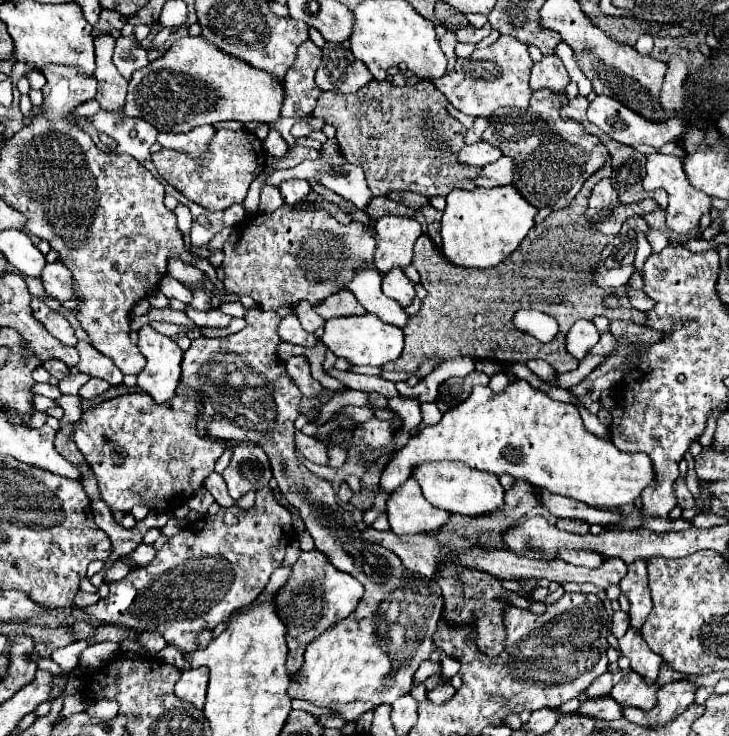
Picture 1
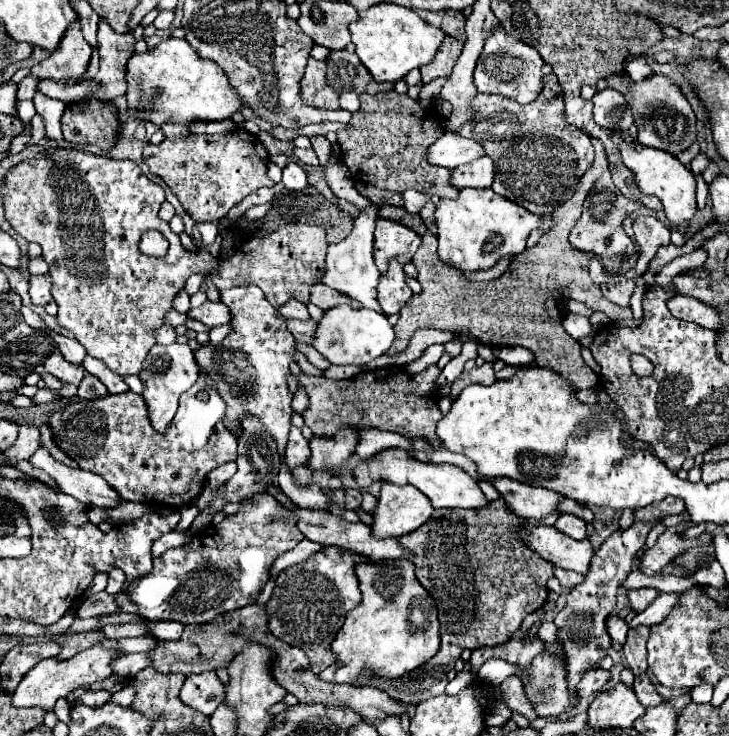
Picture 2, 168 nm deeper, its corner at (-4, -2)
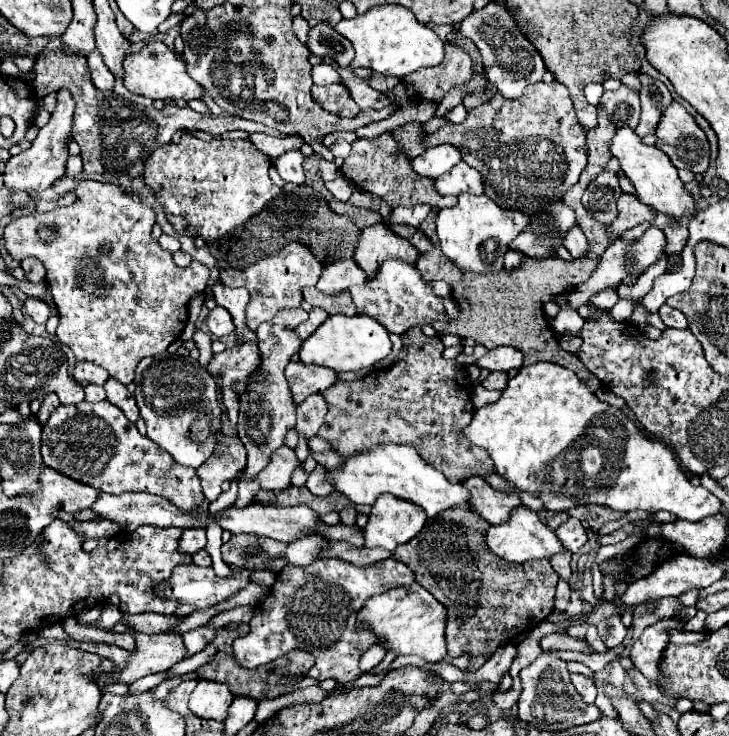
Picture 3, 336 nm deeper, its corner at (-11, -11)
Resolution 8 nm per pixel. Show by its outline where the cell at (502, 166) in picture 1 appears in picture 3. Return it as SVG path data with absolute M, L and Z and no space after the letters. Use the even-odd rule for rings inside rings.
M460 161L456 167L452 167L452 171L446 171L446 175L436 177L434 187L440 195L460 195L464 191L468 191L472 195L484 193L480 173L464 161Z

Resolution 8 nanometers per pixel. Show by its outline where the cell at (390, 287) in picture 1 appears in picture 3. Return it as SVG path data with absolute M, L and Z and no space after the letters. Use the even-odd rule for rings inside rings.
M386 259L380 265L380 271L374 277L368 277L368 283L360 287L350 287L348 291L352 295L358 315L368 315L382 323L390 333L398 335L402 335L412 325L430 325L446 313L442 297L438 297L428 287L428 281L422 279L418 267L402 259Z

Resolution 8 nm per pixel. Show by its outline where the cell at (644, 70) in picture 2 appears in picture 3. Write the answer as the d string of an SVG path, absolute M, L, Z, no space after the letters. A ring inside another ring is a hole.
M640 75L640 81L642 81L642 89L640 89L642 115L640 115L640 123L636 127L636 135L646 137L656 131L662 113L672 103L672 95L666 89L666 85L658 79L652 79L648 75Z

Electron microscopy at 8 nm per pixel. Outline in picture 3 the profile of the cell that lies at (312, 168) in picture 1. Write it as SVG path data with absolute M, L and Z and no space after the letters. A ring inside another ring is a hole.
M342 259L322 269L322 275L316 287L322 293L334 295L334 293L346 291L350 285L360 285L360 283L366 283L366 273L354 263L354 259Z

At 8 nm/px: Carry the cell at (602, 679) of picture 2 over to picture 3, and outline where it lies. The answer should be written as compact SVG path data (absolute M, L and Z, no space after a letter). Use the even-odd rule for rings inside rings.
M570 675L572 679L572 685L576 687L578 695L586 701L586 703L594 703L596 699L596 685L590 677L584 677L584 675Z

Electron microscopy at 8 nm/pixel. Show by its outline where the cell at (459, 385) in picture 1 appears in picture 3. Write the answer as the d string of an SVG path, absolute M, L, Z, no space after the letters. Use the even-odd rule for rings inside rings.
M494 371L482 381L482 387L486 387L486 389L506 389L506 383L508 383L508 375L502 373L502 371Z

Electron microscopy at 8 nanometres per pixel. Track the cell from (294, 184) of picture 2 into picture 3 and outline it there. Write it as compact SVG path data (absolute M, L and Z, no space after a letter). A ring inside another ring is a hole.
M290 149L290 151L286 151L286 153L282 153L280 157L274 159L274 167L276 167L276 171L280 173L280 177L284 181L302 185L304 183L302 161L304 161L302 151L300 149Z

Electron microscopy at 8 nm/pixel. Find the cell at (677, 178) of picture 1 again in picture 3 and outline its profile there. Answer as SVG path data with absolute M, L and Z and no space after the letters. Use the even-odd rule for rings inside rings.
M620 127L616 135L612 137L610 143L610 153L620 161L620 169L626 173L626 177L634 183L638 199L650 207L654 207L660 213L670 215L674 221L680 221L684 211L694 209L694 199L690 193L686 193L684 183L678 177L678 169L670 163L668 155L660 151L654 145L642 143L642 139L630 129L630 127Z

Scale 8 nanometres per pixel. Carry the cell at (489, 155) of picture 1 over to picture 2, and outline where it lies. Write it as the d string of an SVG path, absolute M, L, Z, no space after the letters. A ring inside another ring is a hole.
M445 132L431 148L429 148L429 162L435 166L443 166L443 168L457 168L463 164L469 164L477 158L485 156L485 150L481 150L481 144L471 140L471 138L463 138L455 132Z

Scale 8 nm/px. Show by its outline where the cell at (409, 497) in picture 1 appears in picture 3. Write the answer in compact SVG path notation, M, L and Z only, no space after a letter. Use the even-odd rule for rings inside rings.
M380 495L372 505L364 527L366 547L384 547L394 551L398 545L408 543L424 527L426 519L422 507L392 495Z

